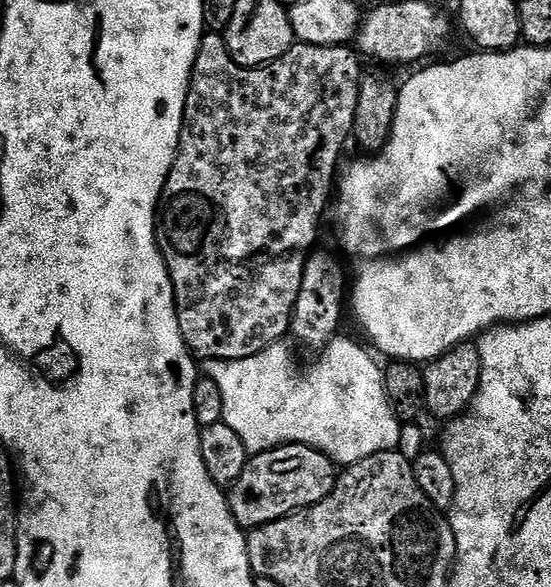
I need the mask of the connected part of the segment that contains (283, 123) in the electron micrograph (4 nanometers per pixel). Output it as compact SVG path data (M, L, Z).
M204 33L201 44L197 48L197 60L193 64L191 83L187 89L179 151L167 177L163 195L159 197L155 232L155 240L159 243L159 250L163 253L175 289L175 311L179 317L181 336L187 341L187 347L191 349L192 355L203 360L220 358L232 362L257 356L257 352L288 337L293 308L301 292L305 264L318 243L315 241L319 238L319 221L323 218L323 209L326 208L327 201L329 206L333 198L333 187L336 185L337 171L340 169L339 157L343 154L343 145L346 144L347 138L349 142L354 131L361 77L359 61L361 61L360 55L347 44L314 46L300 42L285 56L281 56L276 62L271 62L267 66L238 66L231 59L231 53L227 50L227 39L222 33Z

